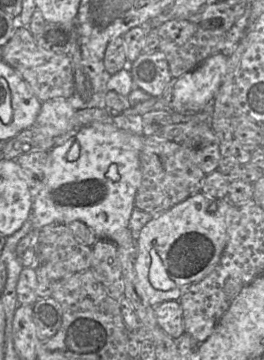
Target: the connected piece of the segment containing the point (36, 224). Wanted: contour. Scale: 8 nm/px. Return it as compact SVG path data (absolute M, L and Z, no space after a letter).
M93 122L87 126L83 126L78 129L72 137L67 139L64 143L56 144L49 152L45 163L45 177L42 182L37 186L31 189L32 196L32 209L30 214L30 221L32 224L32 230L26 236L22 237L21 240L17 243L16 253L20 257L27 248L33 246L35 242L35 234L38 230L46 225L51 224L66 224L68 225L73 221L81 221L87 225L96 235L97 239L107 239L115 244L119 241L121 237L122 242L122 233L129 229L129 221L133 209L135 208L135 196L142 182L142 170L140 162L140 152L143 146L143 138L145 136L135 134L131 131L121 129L117 127L114 123L105 123L105 122Z

